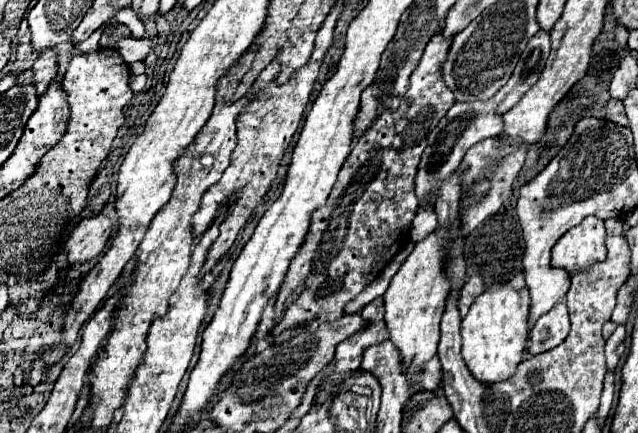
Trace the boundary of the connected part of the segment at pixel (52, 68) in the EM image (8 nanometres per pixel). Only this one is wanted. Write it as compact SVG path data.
M43 50L39 56L37 56L37 60L33 62L33 84L35 84L35 90L37 90L37 94L41 96L45 90L47 90L47 86L49 86L49 82L55 78L55 74L57 74L57 54L55 54L55 50Z

